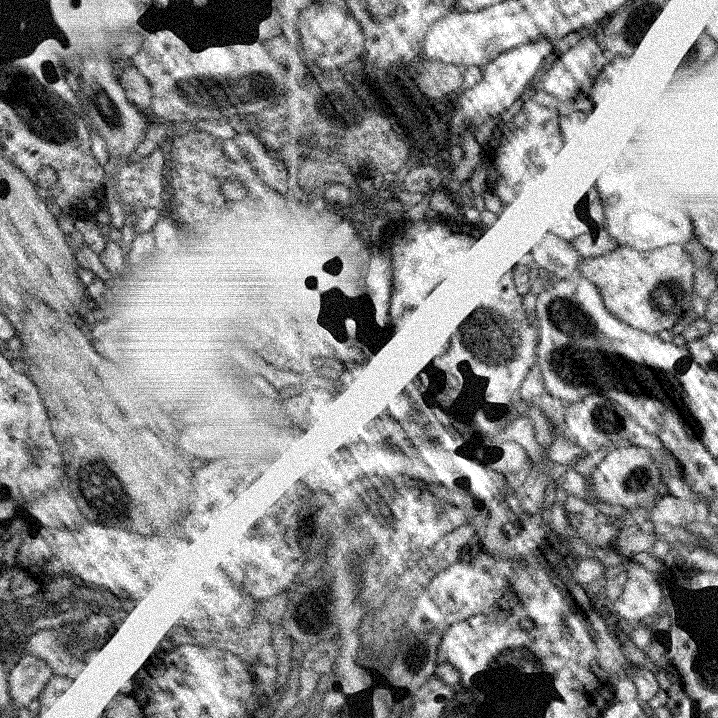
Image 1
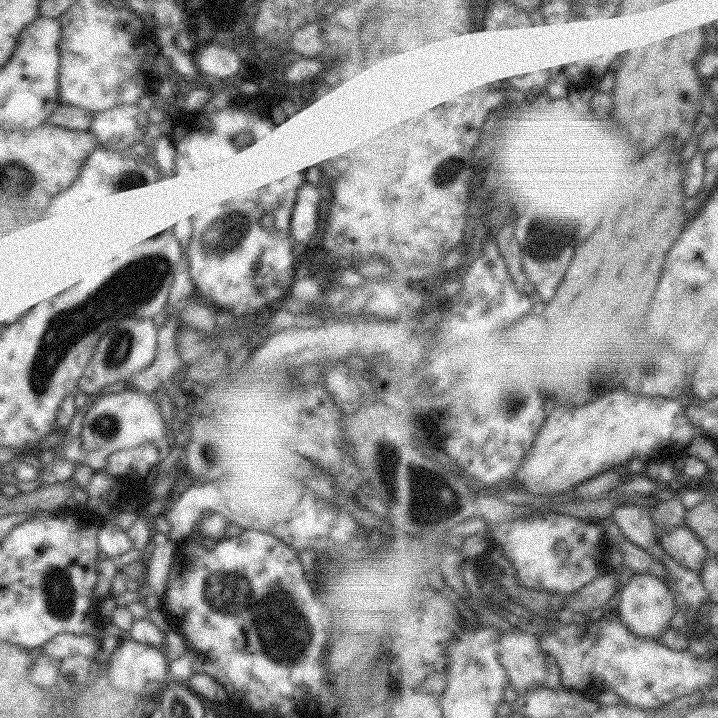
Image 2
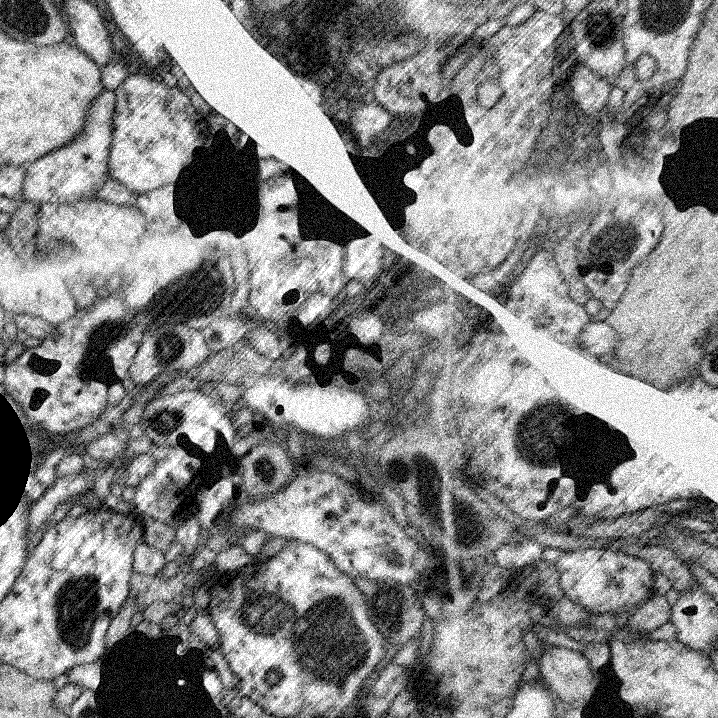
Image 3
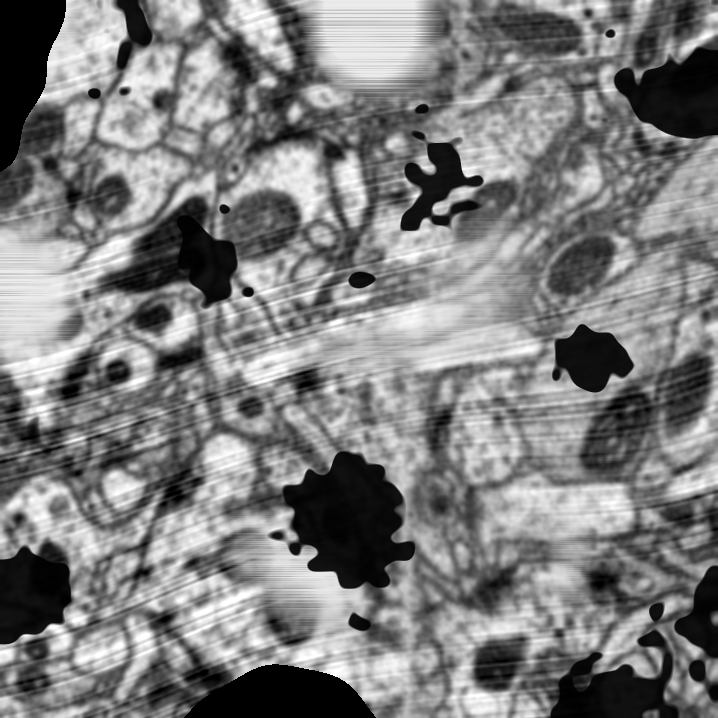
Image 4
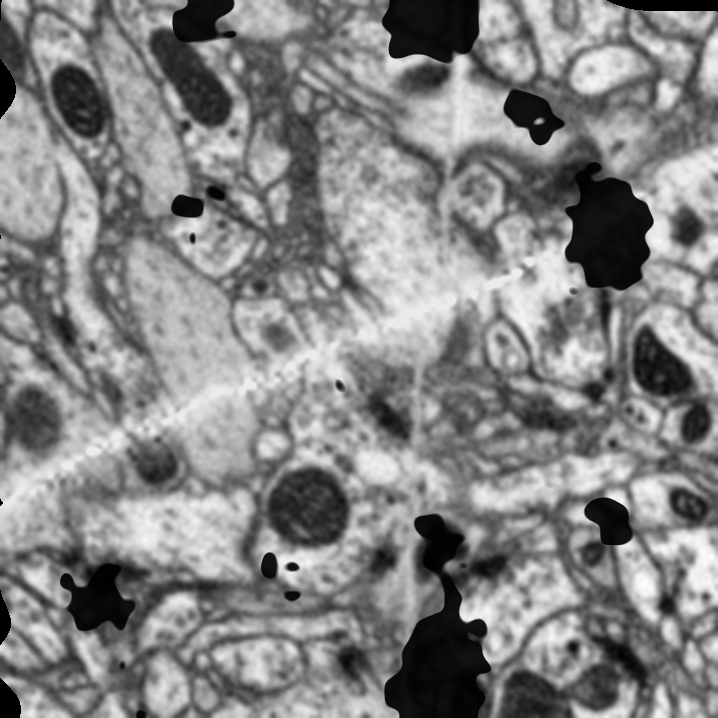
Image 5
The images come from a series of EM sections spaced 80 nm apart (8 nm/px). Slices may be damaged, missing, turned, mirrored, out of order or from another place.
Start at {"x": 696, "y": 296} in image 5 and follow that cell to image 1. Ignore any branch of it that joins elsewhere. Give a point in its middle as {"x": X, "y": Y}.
{"x": 558, "y": 257}

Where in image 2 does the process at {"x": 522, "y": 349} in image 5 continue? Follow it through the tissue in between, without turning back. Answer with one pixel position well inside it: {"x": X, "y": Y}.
{"x": 305, "y": 215}

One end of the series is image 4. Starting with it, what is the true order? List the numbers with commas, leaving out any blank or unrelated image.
4, 1, 2, 3, 5

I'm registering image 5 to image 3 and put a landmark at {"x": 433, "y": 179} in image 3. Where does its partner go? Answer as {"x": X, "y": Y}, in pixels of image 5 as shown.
{"x": 439, "y": 269}

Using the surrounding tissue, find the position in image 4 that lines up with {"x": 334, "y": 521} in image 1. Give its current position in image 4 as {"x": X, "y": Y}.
{"x": 413, "y": 404}

